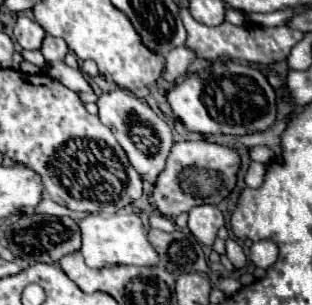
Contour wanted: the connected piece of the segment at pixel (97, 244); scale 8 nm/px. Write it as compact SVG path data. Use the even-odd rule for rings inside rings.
M118 211L114 215L88 215L80 223L82 229L82 255L88 267L114 267L114 265L136 265L152 267L158 265L158 253L144 235L144 225L136 213Z

